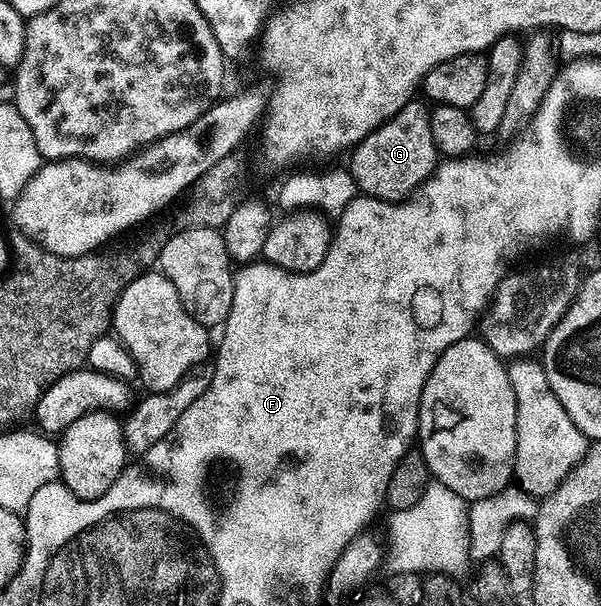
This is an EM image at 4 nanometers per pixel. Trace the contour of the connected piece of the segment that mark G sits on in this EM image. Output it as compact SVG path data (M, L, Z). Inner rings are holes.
M407 101L395 117L379 125L352 148L347 168L358 192L382 203L400 203L409 198L437 167L437 146L431 137L430 108L424 102Z

